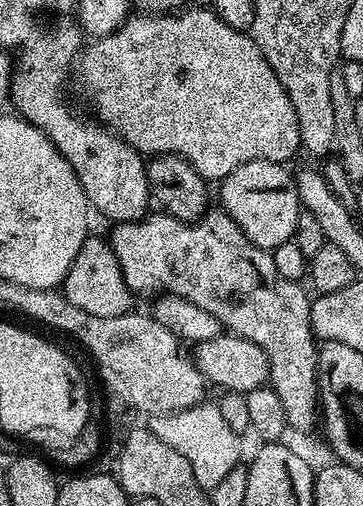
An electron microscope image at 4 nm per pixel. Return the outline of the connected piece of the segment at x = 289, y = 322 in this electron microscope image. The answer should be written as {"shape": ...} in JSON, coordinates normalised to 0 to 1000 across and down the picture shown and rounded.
{"shape":[[[606,409],[576,411],[529,443],[493,437],[455,417],[419,417],[383,437],[333,437],[306,451],[303,482],[336,528],[347,567],[366,581],[477,579],[501,591],[523,591],[523,599],[590,623],[590,630],[601,630],[636,664],[711,678],[738,711],[744,767],[766,781],[766,789],[777,789],[777,806],[788,810],[796,850],[860,848],[868,840],[873,846],[876,668],[854,638],[860,595],[837,581],[840,565],[829,557],[777,551],[777,543],[766,543],[741,494],[713,492],[689,480],[656,441],[645,441],[645,433]]]}

